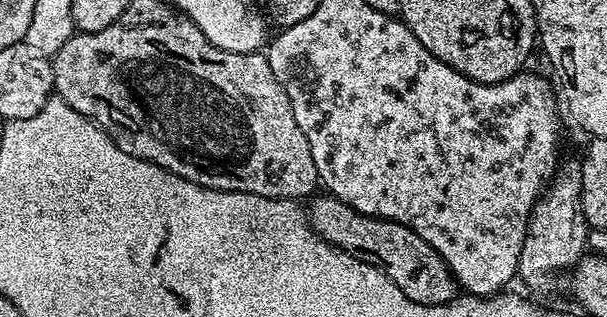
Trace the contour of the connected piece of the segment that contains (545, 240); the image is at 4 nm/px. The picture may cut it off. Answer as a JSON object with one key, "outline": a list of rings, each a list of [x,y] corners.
{"outline":[[[576,159],[569,160],[556,169],[555,175],[541,193],[525,235],[525,245],[517,263],[517,276],[533,292],[553,292],[557,288],[557,275],[572,269],[586,255],[591,231],[585,223],[581,209],[581,165]]]}

